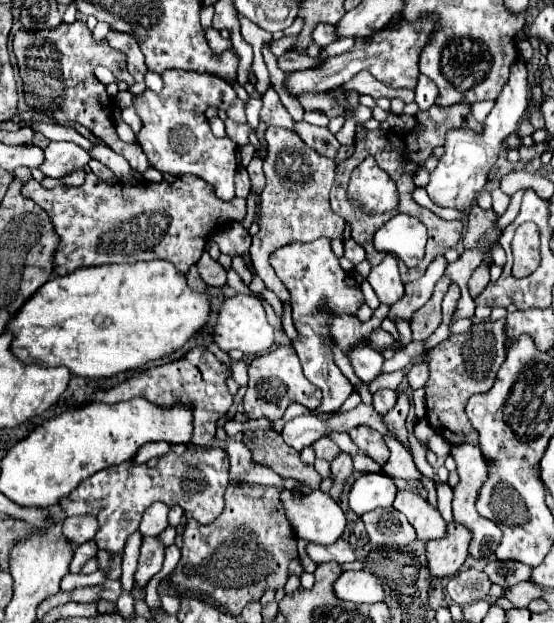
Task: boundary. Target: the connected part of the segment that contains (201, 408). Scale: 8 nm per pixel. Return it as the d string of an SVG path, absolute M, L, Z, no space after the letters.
M194 347L184 357L158 367L150 367L146 371L138 371L112 389L92 393L90 399L104 403L120 403L130 401L134 397L144 397L158 407L172 407L176 403L186 403L192 409L192 425L194 425L190 443L196 447L208 447L214 443L216 421L224 417L228 407L232 405L232 395L226 387L226 377L230 377L230 369L224 363L218 363L218 359L206 347Z

